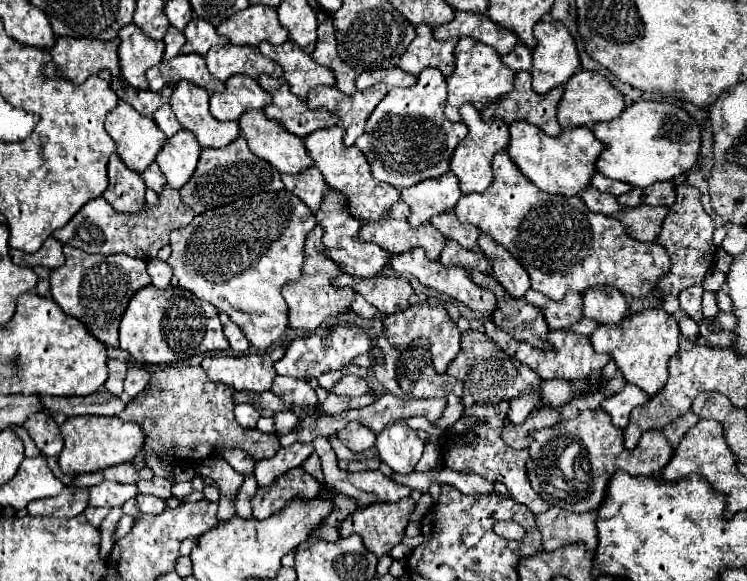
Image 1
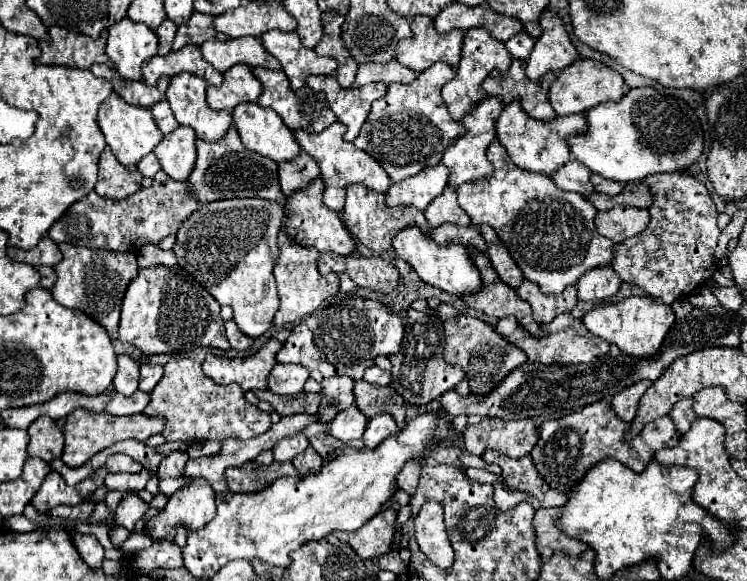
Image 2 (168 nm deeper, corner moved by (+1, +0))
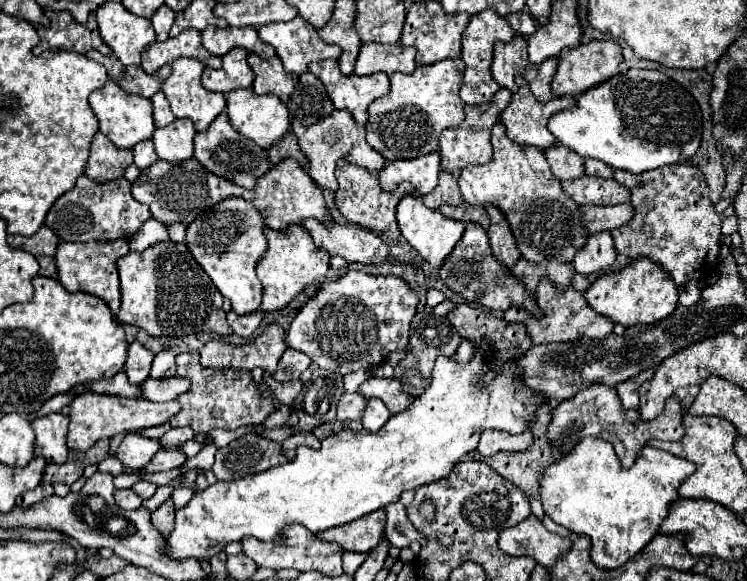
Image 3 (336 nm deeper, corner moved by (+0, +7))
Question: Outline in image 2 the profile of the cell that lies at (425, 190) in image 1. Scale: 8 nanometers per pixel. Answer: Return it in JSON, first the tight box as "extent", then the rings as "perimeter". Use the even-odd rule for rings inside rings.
{"extent":[385,164,447,210],"perimeter":[[[443,164],[433,166],[431,170],[423,170],[423,174],[417,174],[415,178],[407,178],[407,182],[393,184],[385,194],[387,206],[415,206],[417,210],[425,210],[437,196],[443,194],[447,184],[447,168]]]}

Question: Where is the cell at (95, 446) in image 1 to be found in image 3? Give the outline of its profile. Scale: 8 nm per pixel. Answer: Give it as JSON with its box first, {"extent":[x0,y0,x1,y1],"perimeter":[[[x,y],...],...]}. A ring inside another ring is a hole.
{"extent":[68,391,180,451],"perimeter":[[[84,391],[70,403],[70,425],[68,425],[68,447],[74,451],[88,451],[98,439],[110,439],[118,433],[138,431],[162,425],[180,411],[180,403],[154,403],[148,399],[126,399],[116,395],[100,395]]]}

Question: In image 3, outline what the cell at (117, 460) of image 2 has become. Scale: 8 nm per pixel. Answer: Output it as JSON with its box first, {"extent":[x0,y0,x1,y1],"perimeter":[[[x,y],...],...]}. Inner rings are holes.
{"extent":[116,433,160,471],"perimeter":[[[126,433],[126,437],[118,447],[116,457],[122,461],[126,469],[140,471],[150,463],[150,459],[156,455],[158,449],[160,449],[158,439],[150,439],[140,433]]]}

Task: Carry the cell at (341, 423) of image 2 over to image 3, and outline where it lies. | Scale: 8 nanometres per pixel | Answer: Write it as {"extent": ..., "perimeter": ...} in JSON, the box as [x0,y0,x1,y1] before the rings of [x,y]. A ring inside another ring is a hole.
{"extent":[336,393,366,421],"perimeter":[[[344,393],[336,407],[336,419],[340,419],[340,421],[360,419],[360,415],[364,411],[364,403],[366,403],[366,397],[362,397],[360,393]]]}

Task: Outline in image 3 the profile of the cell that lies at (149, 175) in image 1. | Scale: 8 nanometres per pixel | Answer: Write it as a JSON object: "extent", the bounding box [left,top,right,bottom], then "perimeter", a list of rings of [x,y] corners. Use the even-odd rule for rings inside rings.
{"extent":[132,139,158,169],"perimeter":[[[150,139],[136,143],[136,145],[132,147],[132,151],[134,151],[134,165],[136,165],[136,167],[140,167],[140,169],[148,167],[150,163],[154,163],[154,161],[158,159],[158,155],[156,155],[154,145],[152,145],[152,141],[150,141]]]}

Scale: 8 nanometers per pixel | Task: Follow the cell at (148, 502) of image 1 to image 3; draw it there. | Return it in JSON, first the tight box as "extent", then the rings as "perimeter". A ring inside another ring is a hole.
{"extent":[114,489,142,511],"perimeter":[[[116,489],[114,491],[114,501],[118,503],[118,507],[122,507],[126,511],[134,511],[142,505],[142,499],[132,489]]]}

